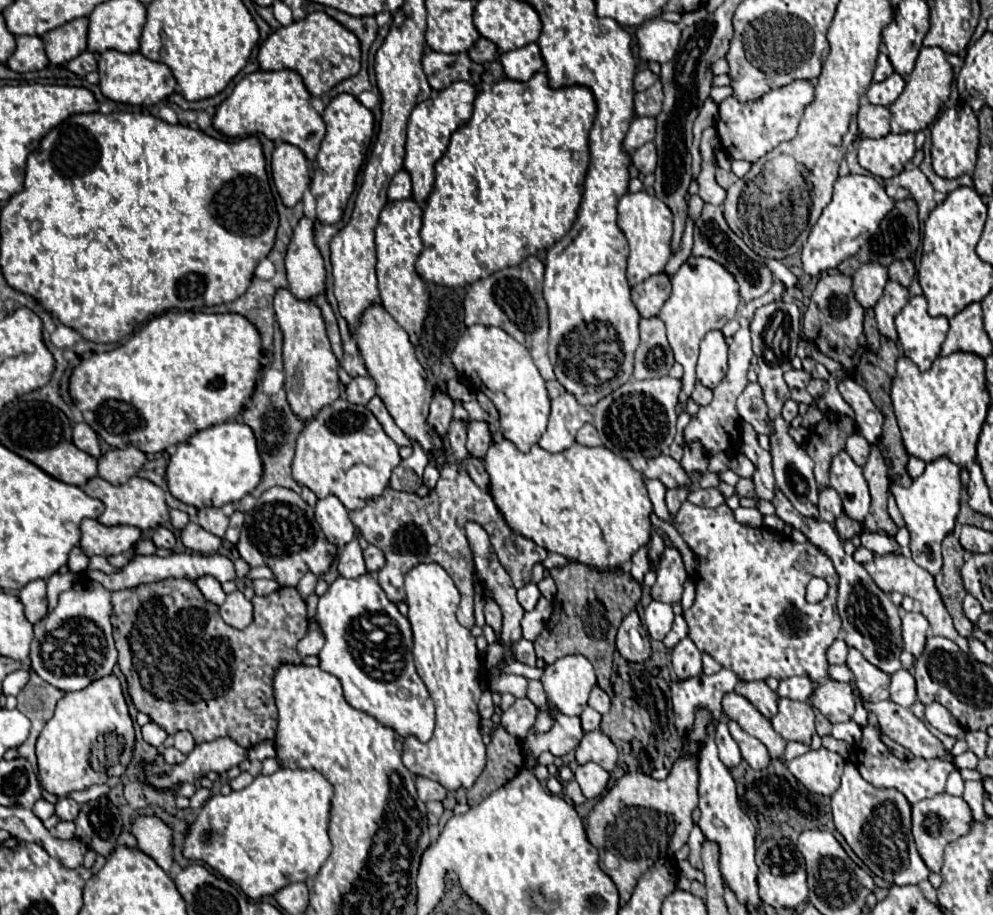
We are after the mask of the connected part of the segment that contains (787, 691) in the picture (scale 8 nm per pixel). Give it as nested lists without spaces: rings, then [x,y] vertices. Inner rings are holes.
[[[790,677],[790,679],[780,681],[778,695],[796,699],[796,701],[810,701],[810,697],[816,689],[818,689],[818,683],[808,677]]]

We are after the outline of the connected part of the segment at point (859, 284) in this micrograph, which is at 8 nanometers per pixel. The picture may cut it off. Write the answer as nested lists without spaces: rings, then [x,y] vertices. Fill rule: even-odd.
[[[864,263],[852,275],[852,289],[858,303],[868,309],[874,307],[876,301],[882,297],[884,285],[888,281],[888,269],[880,263]]]

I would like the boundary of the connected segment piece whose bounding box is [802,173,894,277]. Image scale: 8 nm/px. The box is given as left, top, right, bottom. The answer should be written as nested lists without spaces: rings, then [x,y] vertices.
[[[846,175],[834,183],[834,197],[822,211],[820,219],[810,231],[808,241],[802,249],[804,273],[818,277],[822,271],[836,269],[842,261],[856,255],[858,249],[879,230],[882,217],[894,207],[894,201],[886,195],[884,187],[868,175]]]

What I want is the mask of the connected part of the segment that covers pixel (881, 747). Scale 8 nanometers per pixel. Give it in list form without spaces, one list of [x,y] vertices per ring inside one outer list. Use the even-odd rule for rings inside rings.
[[[870,725],[862,729],[864,737],[860,741],[858,747],[858,771],[860,775],[872,783],[874,787],[886,787],[886,789],[896,789],[900,791],[910,803],[934,797],[938,793],[944,791],[944,783],[950,771],[954,771],[954,763],[950,761],[926,761],[922,757],[914,757],[914,759],[898,759],[882,741],[880,741],[880,733],[876,729],[872,729]]]

